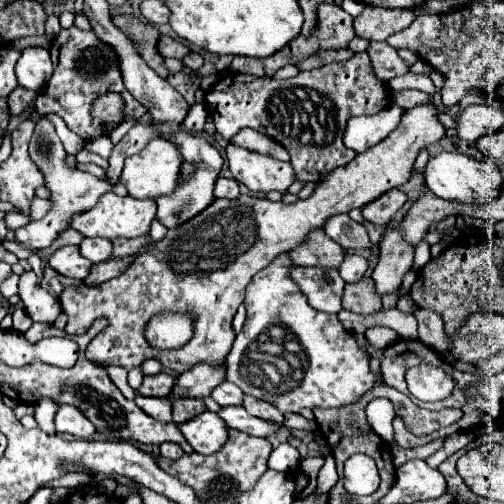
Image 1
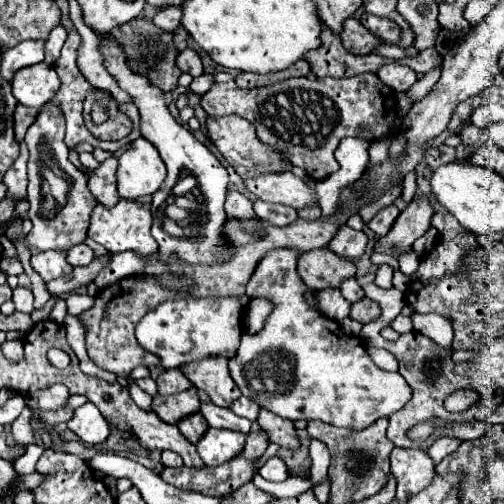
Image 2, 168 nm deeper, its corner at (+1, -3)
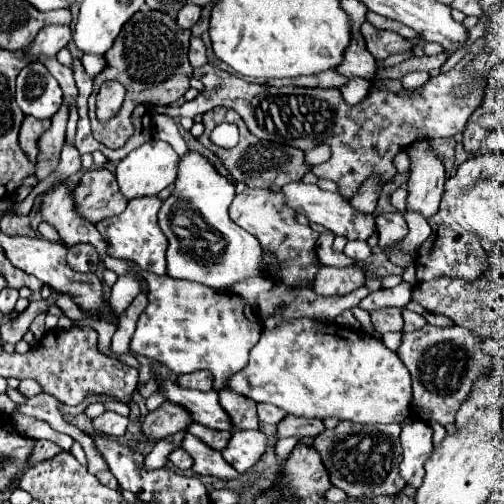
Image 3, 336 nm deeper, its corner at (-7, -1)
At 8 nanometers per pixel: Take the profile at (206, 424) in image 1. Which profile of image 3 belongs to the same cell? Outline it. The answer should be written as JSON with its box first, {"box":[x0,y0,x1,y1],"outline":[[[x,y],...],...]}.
{"box":[222,431,268,473],"outline":[[[234,431],[228,447],[222,451],[222,457],[238,473],[246,473],[260,461],[266,445],[268,439],[262,431]]]}

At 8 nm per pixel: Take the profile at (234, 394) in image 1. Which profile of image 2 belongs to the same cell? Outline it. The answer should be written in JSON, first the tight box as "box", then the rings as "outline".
{"box":[230,397,258,421],"outline":[[[240,397],[240,399],[236,399],[236,403],[232,403],[232,407],[230,407],[236,415],[242,415],[242,417],[248,417],[250,421],[256,421],[256,417],[258,417],[258,405],[252,401],[252,399],[248,399],[248,397]]]}

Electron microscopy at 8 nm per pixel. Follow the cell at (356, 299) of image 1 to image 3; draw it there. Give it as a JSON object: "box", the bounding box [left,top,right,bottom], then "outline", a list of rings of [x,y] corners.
{"box":[370,307,402,333],"outline":[[[386,307],[386,309],[380,309],[380,311],[374,311],[370,313],[372,317],[372,323],[374,323],[374,329],[378,333],[388,333],[388,331],[402,331],[402,309],[396,309],[396,307]]]}

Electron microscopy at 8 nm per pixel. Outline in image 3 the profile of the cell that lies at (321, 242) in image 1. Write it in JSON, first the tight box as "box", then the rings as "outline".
{"box":[314,267,364,297],"outline":[[[320,267],[316,281],[314,281],[314,291],[324,297],[332,295],[348,295],[354,289],[364,285],[364,271],[362,269],[334,269],[334,267]]]}

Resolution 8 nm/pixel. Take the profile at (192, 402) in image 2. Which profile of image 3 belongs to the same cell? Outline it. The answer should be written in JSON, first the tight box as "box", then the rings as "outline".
{"box":[140,403,192,441],"outline":[[[162,403],[162,407],[144,417],[140,429],[148,441],[160,441],[172,433],[186,429],[190,423],[192,417],[186,413],[186,409],[180,409],[180,405]]]}

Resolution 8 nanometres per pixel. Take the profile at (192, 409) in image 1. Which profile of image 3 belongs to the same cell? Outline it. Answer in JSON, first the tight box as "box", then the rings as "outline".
{"box":[188,423,232,451],"outline":[[[192,423],[188,427],[188,433],[192,433],[194,437],[198,437],[202,443],[206,443],[208,447],[212,447],[216,451],[222,451],[224,445],[228,445],[228,437],[232,437],[232,431],[212,431],[212,429],[206,429],[204,425],[196,425],[196,423]]]}

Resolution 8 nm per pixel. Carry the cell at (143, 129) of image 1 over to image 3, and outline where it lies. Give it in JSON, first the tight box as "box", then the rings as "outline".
{"box":[72,169,128,225],"outline":[[[108,169],[86,171],[74,187],[72,197],[76,211],[92,225],[102,219],[120,215],[128,203],[128,199],[118,189],[114,173]]]}

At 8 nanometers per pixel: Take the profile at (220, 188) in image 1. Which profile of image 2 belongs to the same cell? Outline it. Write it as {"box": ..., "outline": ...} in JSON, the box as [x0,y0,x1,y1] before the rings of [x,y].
{"box":[226,191,256,231],"outline":[[[228,191],[228,195],[226,195],[226,213],[244,221],[244,227],[248,231],[256,231],[256,223],[254,223],[256,213],[252,209],[252,201],[246,195],[242,195],[238,191]]]}

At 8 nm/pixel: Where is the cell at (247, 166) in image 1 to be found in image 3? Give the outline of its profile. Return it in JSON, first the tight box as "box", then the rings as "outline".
{"box":[282,181,376,241],"outline":[[[302,181],[296,183],[288,183],[282,187],[282,193],[286,197],[286,203],[296,211],[306,215],[312,223],[320,223],[326,229],[330,229],[334,235],[342,235],[346,239],[362,239],[368,241],[372,233],[376,233],[376,221],[372,215],[364,215],[360,211],[356,211],[348,201],[344,201],[340,195],[336,193],[328,193],[318,189],[316,185],[306,185]]]}

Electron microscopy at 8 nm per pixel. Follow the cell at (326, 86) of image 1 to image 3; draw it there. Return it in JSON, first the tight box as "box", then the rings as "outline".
{"box":[180,37,484,201],"outline":[[[484,37],[476,39],[468,53],[458,61],[458,65],[454,65],[448,73],[440,75],[440,77],[432,77],[420,91],[414,91],[410,95],[398,95],[398,93],[390,93],[390,91],[372,91],[364,97],[362,103],[348,107],[342,99],[342,93],[338,89],[304,89],[304,87],[270,87],[270,85],[256,85],[256,83],[248,83],[244,77],[226,73],[218,67],[212,65],[202,65],[198,69],[194,69],[194,77],[200,79],[206,89],[204,93],[200,93],[194,101],[186,101],[180,107],[180,115],[182,117],[190,117],[194,119],[196,115],[204,115],[206,111],[214,109],[214,107],[232,107],[234,111],[240,113],[240,117],[244,119],[248,131],[252,135],[256,135],[258,139],[264,141],[274,141],[274,143],[282,143],[282,145],[292,145],[298,147],[302,151],[308,151],[320,143],[326,143],[332,147],[332,157],[322,163],[312,167],[312,173],[320,179],[330,179],[336,181],[336,185],[340,187],[338,193],[350,201],[358,189],[372,177],[380,177],[382,183],[388,183],[394,175],[396,175],[396,167],[394,167],[394,157],[398,151],[408,149],[410,143],[414,143],[414,139],[420,137],[428,137],[428,139],[436,139],[436,137],[454,137],[456,133],[464,131],[464,125],[468,123],[468,117],[480,107],[484,93],[480,93],[480,89],[476,89],[476,85],[470,85],[470,91],[466,97],[454,97],[452,91],[456,87],[460,87],[464,81],[476,83],[476,77],[466,73],[468,61],[472,61],[474,55],[478,55],[478,51],[484,49]]]}

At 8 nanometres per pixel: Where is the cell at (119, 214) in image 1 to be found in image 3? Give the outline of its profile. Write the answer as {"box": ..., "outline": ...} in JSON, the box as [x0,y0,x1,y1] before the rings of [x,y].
{"box":[96,197,168,275],"outline":[[[138,197],[138,199],[130,199],[126,211],[120,213],[118,217],[110,217],[110,219],[100,221],[96,225],[96,229],[100,231],[102,239],[108,245],[106,253],[110,257],[134,261],[144,271],[152,271],[156,275],[166,275],[168,239],[164,237],[162,229],[158,227],[158,221],[156,221],[160,207],[162,207],[162,201],[158,197]]]}

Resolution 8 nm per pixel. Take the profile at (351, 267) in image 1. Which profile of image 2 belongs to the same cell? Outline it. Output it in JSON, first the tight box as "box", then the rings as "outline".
{"box":[340,277,364,303],"outline":[[[348,277],[348,279],[344,279],[344,283],[340,283],[340,291],[342,291],[344,299],[350,301],[350,303],[354,303],[354,301],[358,301],[358,299],[364,297],[364,291],[362,291],[362,287],[358,285],[356,277]]]}

